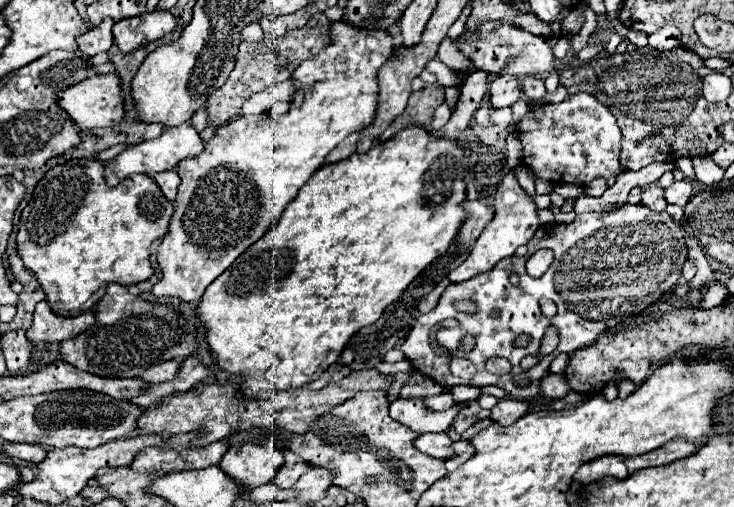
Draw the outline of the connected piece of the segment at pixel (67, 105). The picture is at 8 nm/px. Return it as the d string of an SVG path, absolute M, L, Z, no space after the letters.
M94 74L66 92L58 94L58 104L68 112L68 116L80 128L100 128L100 126L116 126L124 120L124 96L122 96L122 80L118 74Z

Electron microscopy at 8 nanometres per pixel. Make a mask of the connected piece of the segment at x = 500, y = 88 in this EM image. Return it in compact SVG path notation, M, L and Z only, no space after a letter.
M488 76L488 92L494 108L512 106L518 98L522 98L518 76Z

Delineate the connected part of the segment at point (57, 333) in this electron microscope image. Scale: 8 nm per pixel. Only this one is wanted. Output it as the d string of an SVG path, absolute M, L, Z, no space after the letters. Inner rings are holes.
M42 300L34 310L34 322L26 332L26 336L32 344L38 344L40 340L62 342L62 340L68 340L70 336L84 332L92 324L94 324L94 312L84 312L74 318L54 316L54 312L50 312L50 304Z

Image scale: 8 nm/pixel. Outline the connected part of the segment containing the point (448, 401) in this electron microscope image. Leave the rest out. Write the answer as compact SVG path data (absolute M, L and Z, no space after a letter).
M444 390L436 398L426 398L424 402L426 402L426 406L430 410L448 410L448 408L454 406L454 400L452 400L452 392L450 390Z

